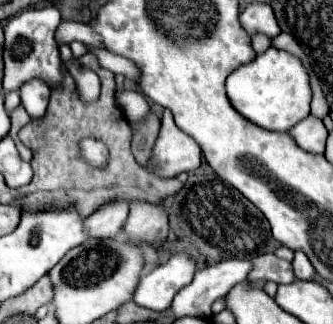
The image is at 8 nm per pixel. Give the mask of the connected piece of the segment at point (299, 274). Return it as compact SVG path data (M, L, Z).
M296 251L292 265L294 265L294 273L296 273L296 279L304 279L304 281L312 281L312 279L314 279L316 271L314 271L312 263L308 261L308 257L306 257L302 251Z

